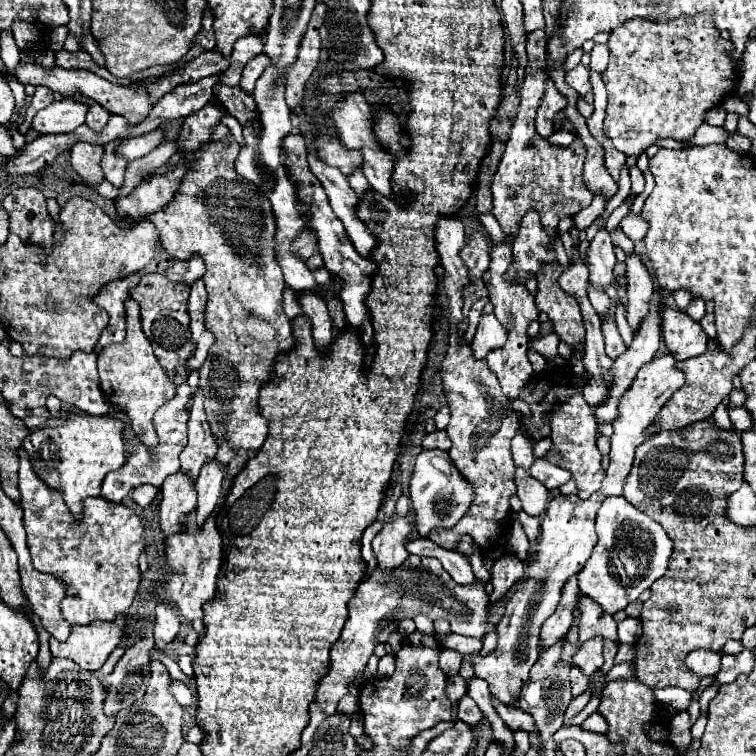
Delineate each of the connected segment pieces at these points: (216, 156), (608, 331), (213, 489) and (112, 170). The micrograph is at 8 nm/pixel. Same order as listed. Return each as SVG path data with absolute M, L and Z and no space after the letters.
M226 136L220 142L202 144L194 154L174 154L164 166L146 172L142 180L164 176L182 160L190 162L176 196L162 212L144 218L156 226L162 248L174 260L188 260L198 254L206 264L208 304L204 326L216 336L208 360L198 370L206 420L218 446L228 442L234 452L258 452L268 432L266 420L258 414L258 392L270 380L276 356L294 348L294 336L282 308L284 278L274 256L276 222L270 200L254 184L236 176L234 160L239 152L238 142Z
M604 316L602 318L602 336L604 336L604 342L606 342L606 354L616 360L624 350L624 342L618 334L618 328L616 328L616 322L614 322L614 316Z
M210 460L204 464L200 470L200 476L196 480L196 494L198 494L198 510L196 510L196 524L198 528L204 526L208 516L214 512L220 496L220 486L222 486L224 472L220 470L216 460Z
M120 138L112 140L108 144L104 144L104 156L102 156L102 170L104 170L104 178L108 182L112 182L116 188L122 184L124 180L124 172L128 166L128 160L118 156L118 146L120 146Z

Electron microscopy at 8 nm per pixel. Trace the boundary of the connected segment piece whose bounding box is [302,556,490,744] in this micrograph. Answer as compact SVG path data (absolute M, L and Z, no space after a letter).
M408 556L408 560L388 576L388 580L378 580L380 570L376 568L372 578L362 582L356 594L348 602L348 620L344 624L342 636L330 650L330 672L320 680L314 702L310 704L310 722L302 732L302 744L312 740L318 724L336 712L338 700L348 694L348 680L364 674L364 666L374 652L376 628L380 628L380 618L388 612L400 614L400 618L414 618L416 614L426 614L428 618L444 618L450 622L454 634L482 638L486 634L486 620L490 608L490 594L484 590L484 582L460 586L444 570L440 560L424 556Z

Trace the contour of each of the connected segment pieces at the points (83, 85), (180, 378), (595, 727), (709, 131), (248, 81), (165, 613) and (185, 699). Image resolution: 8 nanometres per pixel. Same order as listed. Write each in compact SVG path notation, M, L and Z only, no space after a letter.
M18 64L14 70L6 70L4 68L2 72L4 72L4 76L14 76L22 84L46 86L52 92L58 92L58 94L68 96L68 98L72 98L76 94L80 94L84 98L90 98L96 104L100 104L104 110L108 110L110 114L116 114L116 116L126 118L128 124L132 124L132 126L140 124L148 116L148 112L152 110L152 102L150 102L148 90L144 86L120 86L120 84L112 84L112 82L100 78L98 74L90 72L90 70L64 70L64 68L44 70L38 64Z
M142 274L140 284L130 290L130 296L140 304L142 328L154 348L160 366L164 368L164 372L168 372L168 376L172 376L170 380L174 382L174 386L180 386L188 378L186 360L188 356L192 356L192 348L194 348L188 328L190 288L184 288L184 284L172 284L164 274Z
M594 712L590 718L586 718L580 726L582 730L590 730L590 732L598 732L598 734L604 734L608 730L608 724L604 724L604 718L600 718L598 712Z
M702 124L696 132L694 132L694 138L686 140L688 144L696 144L696 146L706 146L706 144L720 144L720 142L726 142L728 134L718 128L718 126L708 126L708 124Z
M264 54L256 56L256 60L250 60L250 64L244 68L244 74L242 74L242 82L240 82L240 88L250 94L254 90L254 84L256 80L262 76L264 68L268 66L268 58Z
M158 602L158 606L156 606L156 632L154 632L158 652L166 652L170 642L176 640L180 624L182 624L182 618L172 608L172 604L170 602Z
M172 680L172 694L174 698L180 702L182 708L188 708L194 704L194 694L188 690L186 684L182 684L180 680Z

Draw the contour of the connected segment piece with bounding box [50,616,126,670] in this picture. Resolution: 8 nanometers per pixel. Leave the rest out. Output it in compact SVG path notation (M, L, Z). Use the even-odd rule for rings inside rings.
M118 616L114 622L74 626L66 642L50 638L50 652L52 656L74 660L82 670L98 670L110 652L126 638L124 624L126 616Z

